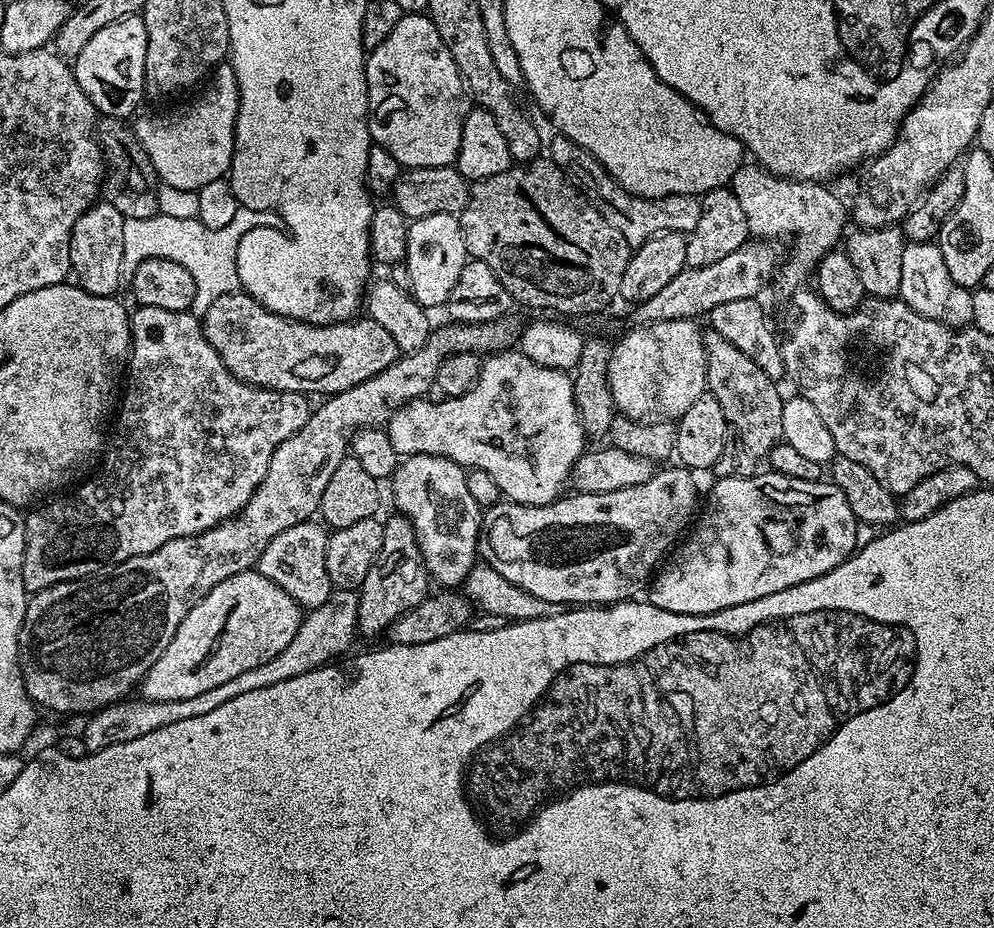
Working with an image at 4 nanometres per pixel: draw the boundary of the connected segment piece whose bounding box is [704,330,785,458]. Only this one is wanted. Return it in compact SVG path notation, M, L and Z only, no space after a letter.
M711 330L704 332L706 346L706 374L708 375L707 391L718 398L718 406L722 406L722 414L726 414L729 425L735 435L742 438L742 443L750 454L758 458L767 457L776 444L783 441L782 414L784 413L785 397L780 396L777 381L771 380L738 346L726 342L722 334Z

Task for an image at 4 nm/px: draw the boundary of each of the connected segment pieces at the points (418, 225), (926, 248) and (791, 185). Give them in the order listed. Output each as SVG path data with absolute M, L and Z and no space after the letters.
M430 214L409 223L408 246L403 263L410 270L411 296L421 307L427 310L443 309L458 283L458 274L462 274L462 266L466 266L469 259L459 215Z
M908 242L902 250L902 286L899 299L910 306L922 318L932 318L934 322L942 322L951 328L961 329L971 325L974 314L972 292L958 286L946 270L946 258L942 258L942 250L936 242Z
M755 162L741 164L732 176L730 185L734 198L746 214L749 233L756 238L793 236L792 261L788 268L804 276L813 271L826 253L833 251L845 235L844 223L850 220L850 212L823 183L815 180L793 180L786 176L775 176Z

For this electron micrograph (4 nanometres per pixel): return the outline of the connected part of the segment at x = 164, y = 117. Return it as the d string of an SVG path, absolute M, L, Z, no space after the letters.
M231 63L217 64L200 90L200 97L185 112L176 108L157 116L135 117L134 131L142 150L146 150L153 173L160 184L169 184L178 190L197 191L206 182L227 177L232 166L240 87Z

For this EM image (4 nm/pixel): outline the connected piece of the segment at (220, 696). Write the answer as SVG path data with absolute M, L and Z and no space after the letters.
M334 590L327 602L311 609L301 619L298 634L292 639L290 646L282 650L282 654L262 666L254 666L254 670L246 670L246 674L238 674L238 678L230 678L230 682L222 682L222 686L214 686L214 690L206 690L206 694L164 702L164 708L160 708L160 727L170 726L170 722L182 722L182 718L198 718L198 714L210 714L210 710L222 706L222 702L230 702L230 698L238 698L238 694L250 694L250 690L262 690L262 686L274 686L274 682L298 678L298 674L323 668L343 657L347 653L344 651L351 646L352 639L357 639L358 636L356 619L359 606L360 598L355 591Z

